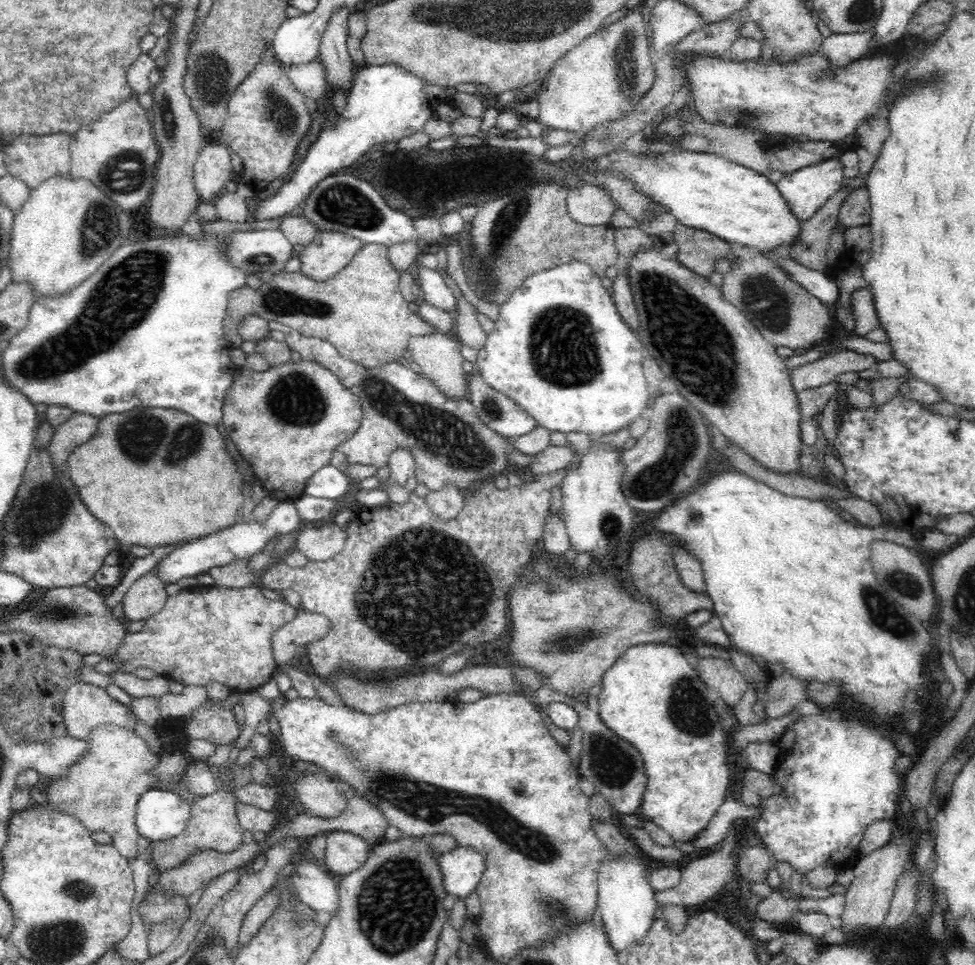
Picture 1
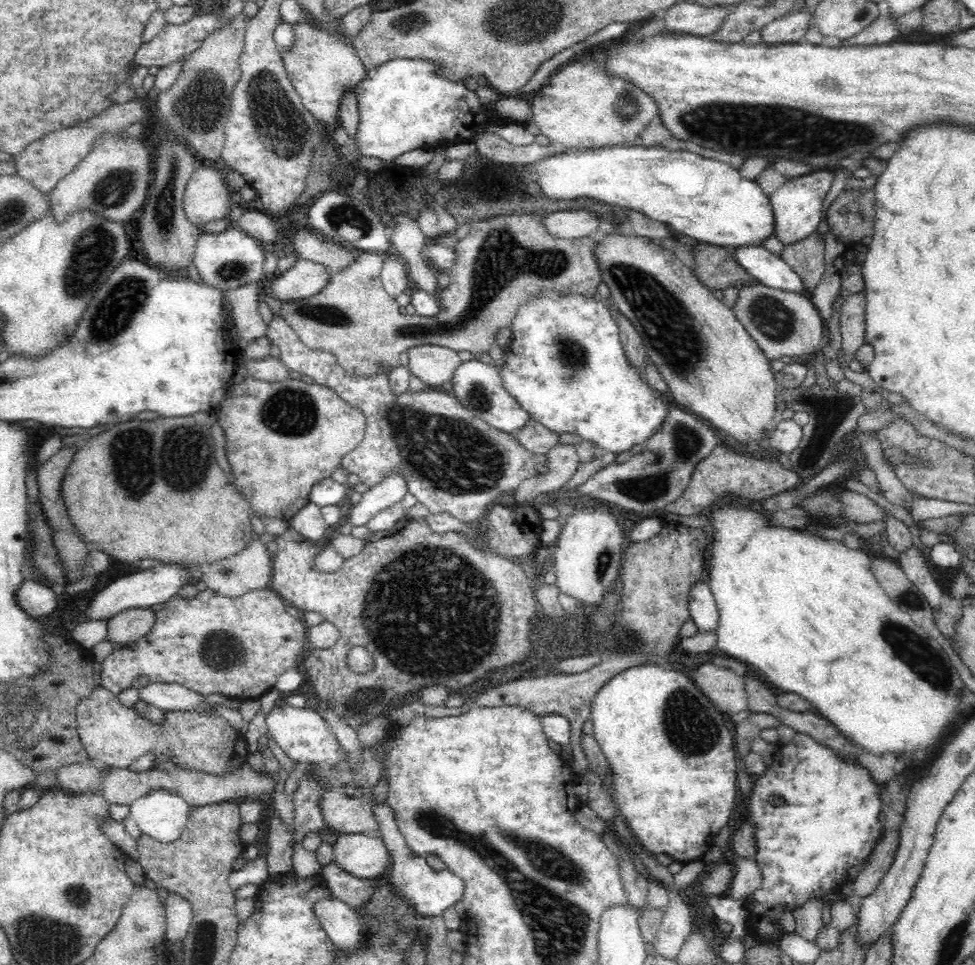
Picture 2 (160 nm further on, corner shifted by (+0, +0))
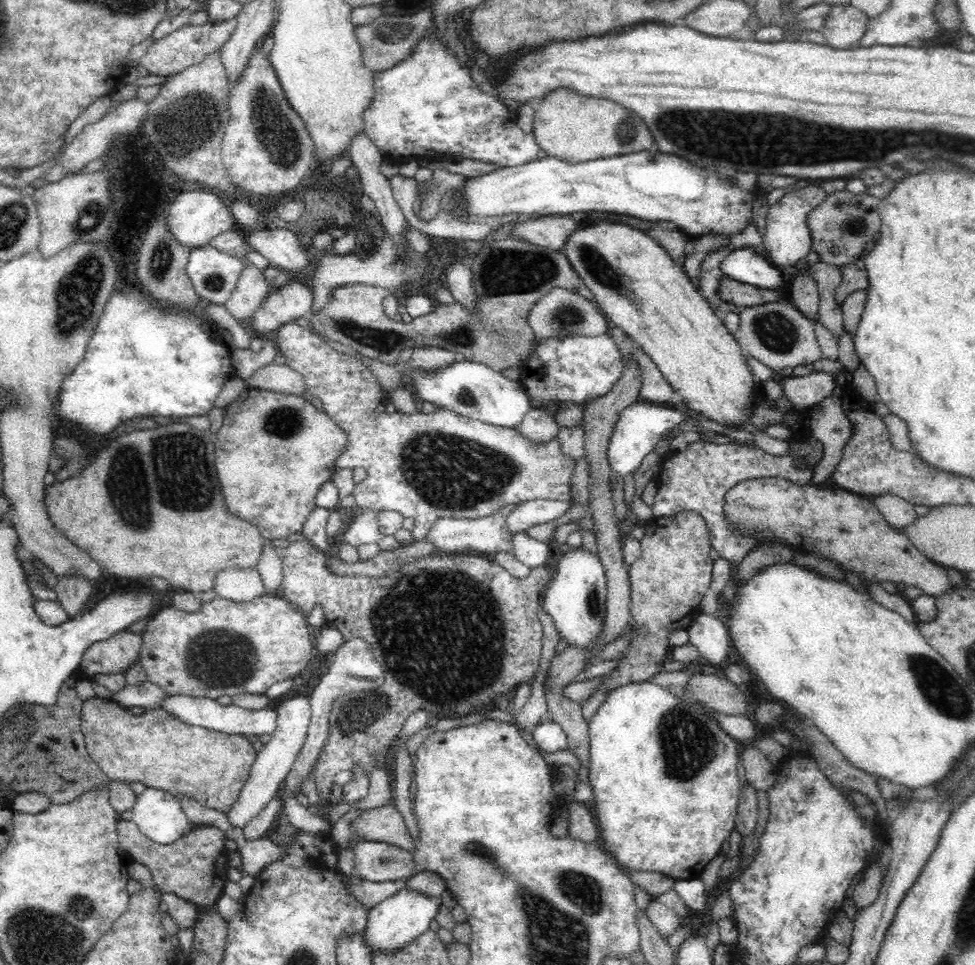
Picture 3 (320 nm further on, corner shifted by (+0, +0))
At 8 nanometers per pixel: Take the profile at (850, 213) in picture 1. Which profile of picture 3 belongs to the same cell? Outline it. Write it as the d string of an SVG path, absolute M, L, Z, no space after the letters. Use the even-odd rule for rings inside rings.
M848 191L835 192L827 196L806 218L806 227L810 231L810 250L818 255L818 261L832 266L854 264L864 252L866 244L875 240L881 229L879 201L873 195L860 193L854 195Z

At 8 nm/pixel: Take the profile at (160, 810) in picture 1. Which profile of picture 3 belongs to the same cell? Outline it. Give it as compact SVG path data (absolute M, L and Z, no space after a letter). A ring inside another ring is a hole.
M146 789L137 797L134 807L131 809L134 817L131 822L136 824L146 839L162 846L173 844L184 836L191 827L181 808L181 802L162 789Z

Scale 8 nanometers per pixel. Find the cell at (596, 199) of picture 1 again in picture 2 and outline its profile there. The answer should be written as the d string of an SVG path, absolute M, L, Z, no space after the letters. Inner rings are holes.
M576 210L576 212L556 212L548 214L542 227L558 239L577 239L578 237L594 236L596 228L602 228L598 216L592 212Z

